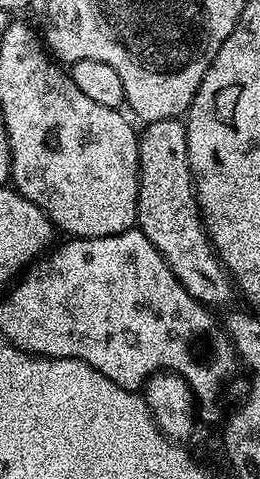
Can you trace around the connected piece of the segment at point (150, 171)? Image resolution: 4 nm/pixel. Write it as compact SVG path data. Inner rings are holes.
M183 118L163 119L147 124L139 132L138 138L138 209L136 210L136 227L158 249L158 253L170 265L174 277L190 293L190 297L199 303L213 305L212 303L228 303L234 296L234 284L223 263L220 262L212 241L204 232L204 220L200 217L200 206L196 200L196 185L192 182L192 170L188 160L188 142L186 133L188 128Z

